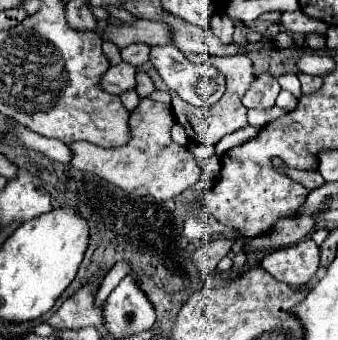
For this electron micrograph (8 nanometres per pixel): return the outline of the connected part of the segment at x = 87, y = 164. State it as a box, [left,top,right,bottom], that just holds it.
[69,98,201,200]

